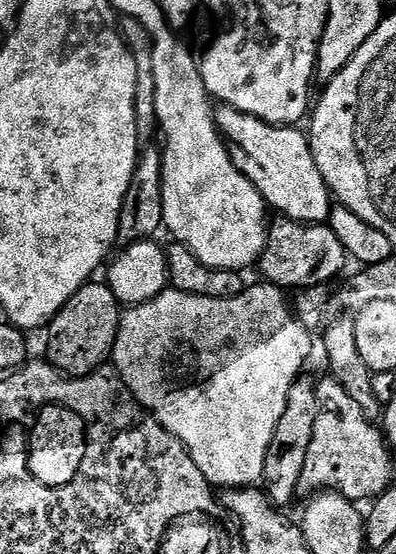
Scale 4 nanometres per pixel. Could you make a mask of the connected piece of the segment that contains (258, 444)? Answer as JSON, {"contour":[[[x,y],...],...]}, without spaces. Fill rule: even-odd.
{"contour":[[[258,283],[244,288],[241,295],[236,297],[202,297],[192,293],[182,293],[180,289],[166,288],[161,295],[144,305],[128,308],[119,319],[119,334],[113,350],[113,366],[120,373],[121,379],[128,385],[129,391],[152,416],[156,417],[163,426],[189,451],[193,463],[205,475],[205,479],[213,487],[223,489],[242,489],[255,487],[262,482],[265,471],[265,455],[269,451],[269,443],[273,443],[273,435],[277,431],[277,423],[281,423],[281,415],[285,415],[285,403],[289,399],[289,391],[293,383],[298,381],[304,372],[303,364],[311,353],[312,330],[307,329],[295,316],[292,306],[285,298],[284,290],[278,285]]]}

